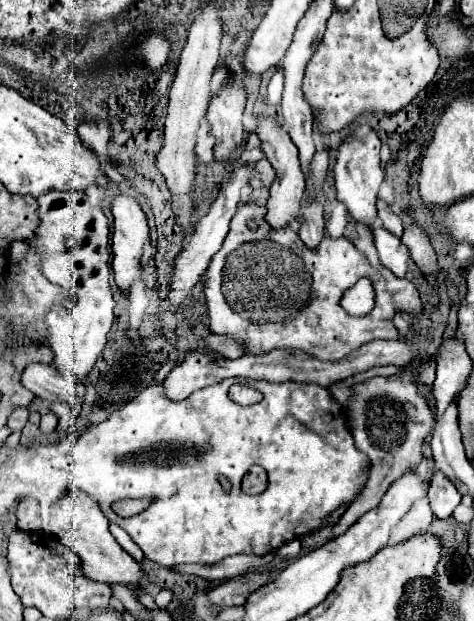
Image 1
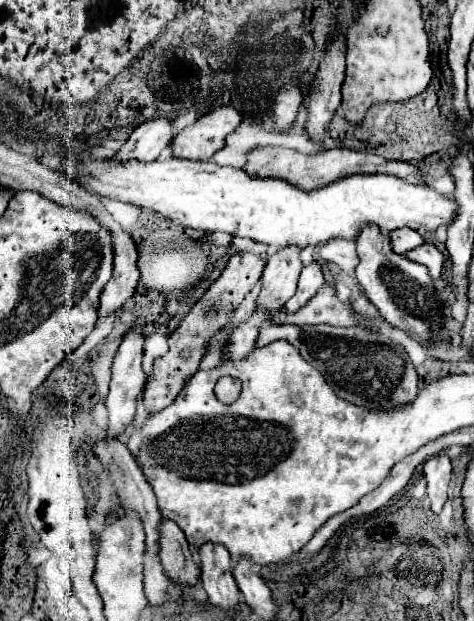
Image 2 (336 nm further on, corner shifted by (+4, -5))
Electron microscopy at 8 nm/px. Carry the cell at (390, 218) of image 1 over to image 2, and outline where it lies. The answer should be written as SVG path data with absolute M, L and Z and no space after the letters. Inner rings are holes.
M400 228L400 230L390 232L390 240L396 254L406 254L408 250L424 244L424 238L412 228Z

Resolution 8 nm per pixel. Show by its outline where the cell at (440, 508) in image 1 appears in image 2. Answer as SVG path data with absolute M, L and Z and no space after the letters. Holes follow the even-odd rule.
M436 454L424 464L424 476L428 480L428 498L434 514L440 514L448 498L448 482L452 476L452 464L446 454Z

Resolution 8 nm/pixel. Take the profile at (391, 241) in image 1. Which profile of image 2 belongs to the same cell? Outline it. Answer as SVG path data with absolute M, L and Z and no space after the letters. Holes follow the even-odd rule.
M422 244L410 252L406 252L406 258L418 264L424 264L430 270L430 276L434 280L440 278L442 266L444 266L444 254L434 244Z

